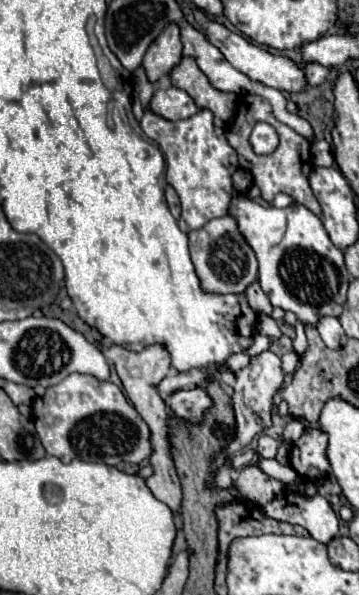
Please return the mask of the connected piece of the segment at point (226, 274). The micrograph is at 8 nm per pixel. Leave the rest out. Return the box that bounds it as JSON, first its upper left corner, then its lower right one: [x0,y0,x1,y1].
[188,216,258,294]

